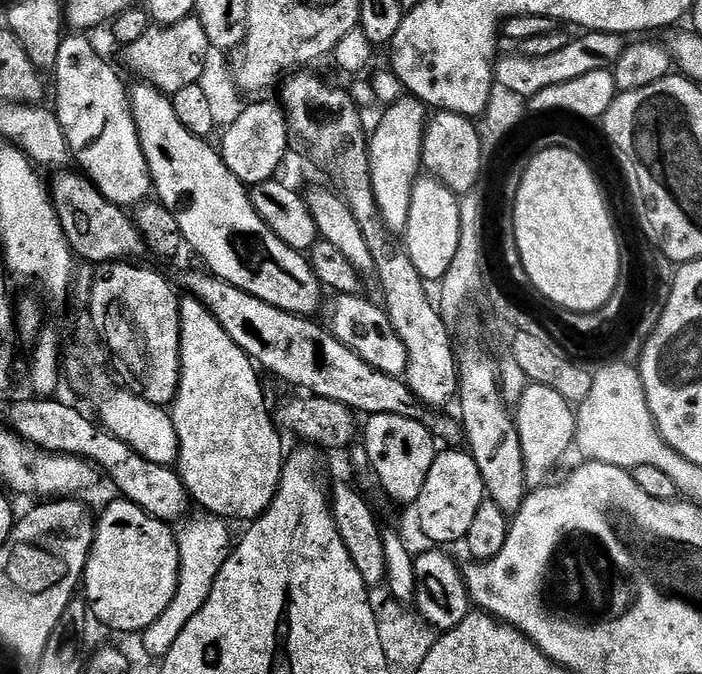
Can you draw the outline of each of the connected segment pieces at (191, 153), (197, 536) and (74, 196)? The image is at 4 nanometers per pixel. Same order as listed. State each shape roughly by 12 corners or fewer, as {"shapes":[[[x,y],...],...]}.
{"shapes":[[[130,88],[159,202],[211,275],[311,317],[307,255],[167,95]],[[221,517],[176,532],[180,577],[170,606],[142,633],[163,658],[202,610],[230,551]],[[79,171],[50,199],[73,253],[92,266],[145,255],[119,204]]]}

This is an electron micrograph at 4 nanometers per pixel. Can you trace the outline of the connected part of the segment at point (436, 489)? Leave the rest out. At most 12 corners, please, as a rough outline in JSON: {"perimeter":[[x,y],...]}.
{"perimeter":[[437,451],[414,511],[433,545],[460,544],[486,499],[467,451]]}

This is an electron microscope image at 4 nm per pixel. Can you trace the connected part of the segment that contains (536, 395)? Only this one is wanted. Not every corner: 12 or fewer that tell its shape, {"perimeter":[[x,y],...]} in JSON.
{"perimeter":[[533,383],[514,421],[526,483],[541,487],[575,443],[575,411]]}

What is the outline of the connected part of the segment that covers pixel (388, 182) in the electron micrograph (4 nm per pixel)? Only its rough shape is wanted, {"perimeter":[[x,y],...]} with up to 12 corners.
{"perimeter":[[401,98],[367,141],[380,218],[407,230],[426,108]]}

